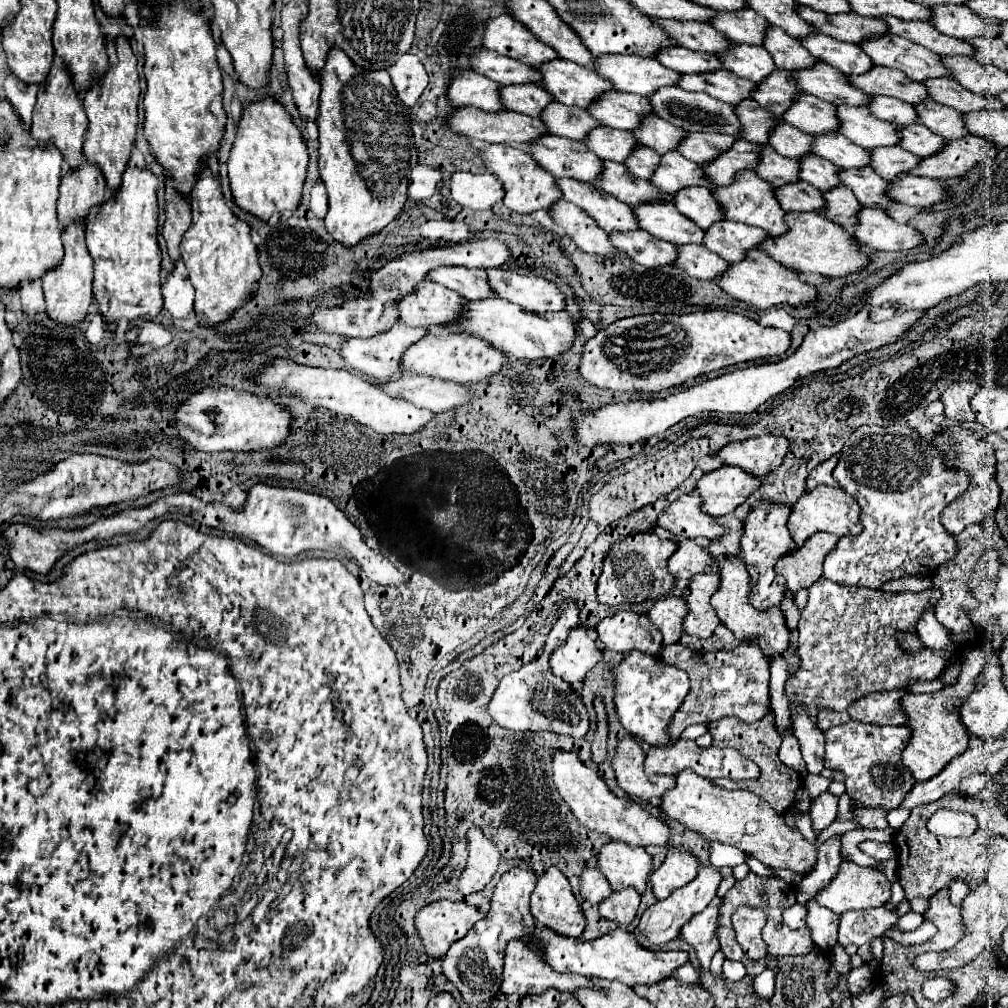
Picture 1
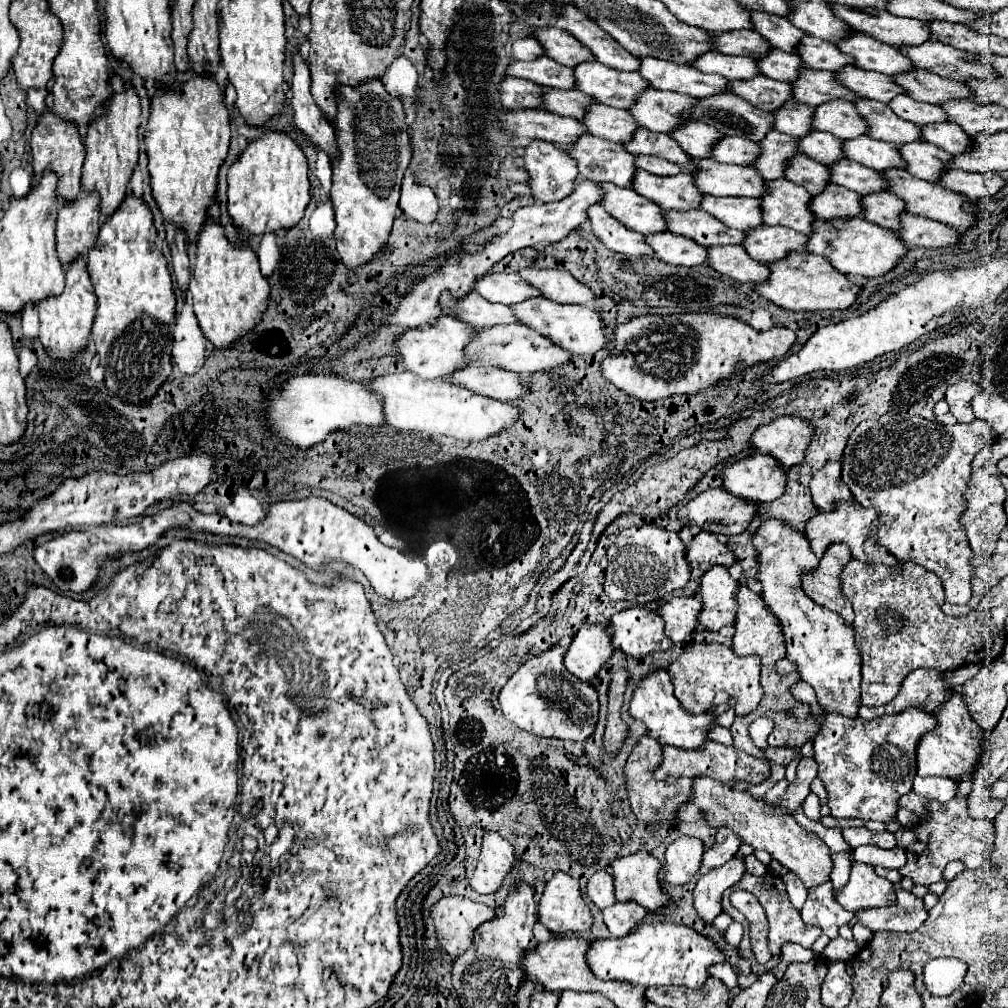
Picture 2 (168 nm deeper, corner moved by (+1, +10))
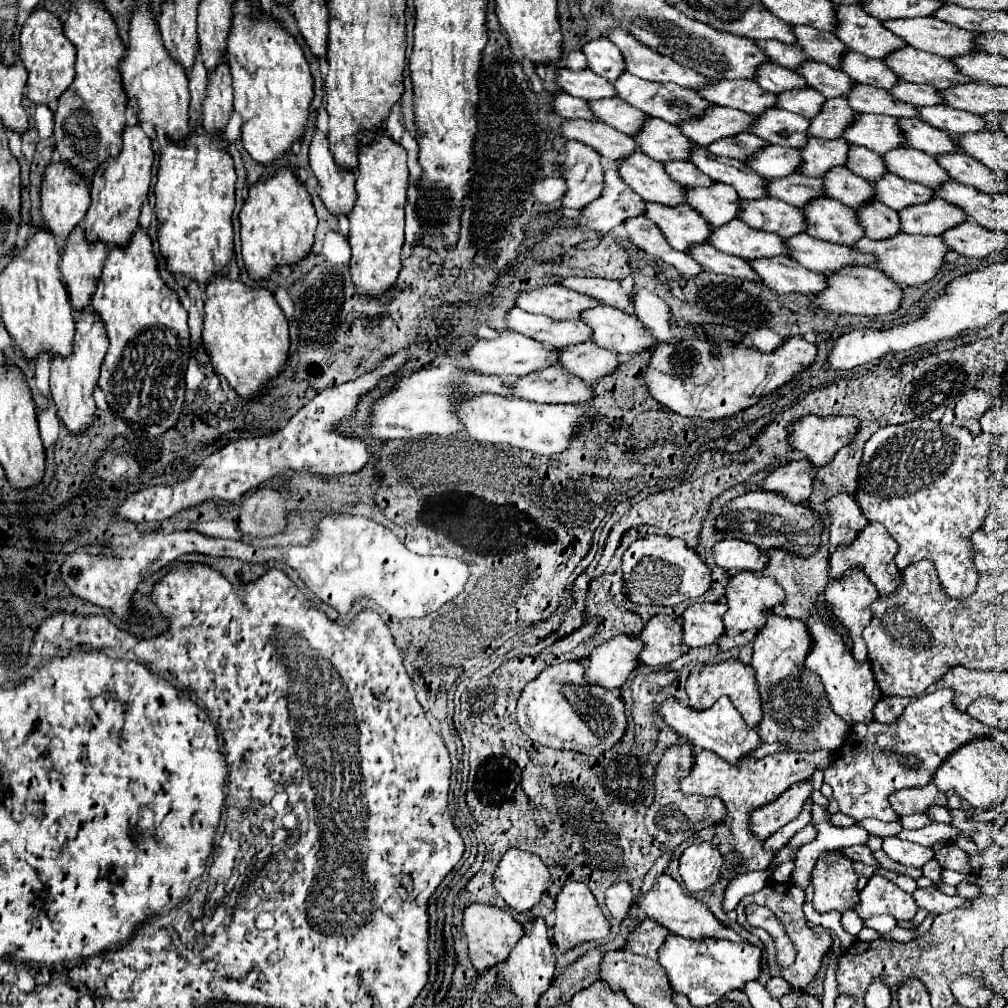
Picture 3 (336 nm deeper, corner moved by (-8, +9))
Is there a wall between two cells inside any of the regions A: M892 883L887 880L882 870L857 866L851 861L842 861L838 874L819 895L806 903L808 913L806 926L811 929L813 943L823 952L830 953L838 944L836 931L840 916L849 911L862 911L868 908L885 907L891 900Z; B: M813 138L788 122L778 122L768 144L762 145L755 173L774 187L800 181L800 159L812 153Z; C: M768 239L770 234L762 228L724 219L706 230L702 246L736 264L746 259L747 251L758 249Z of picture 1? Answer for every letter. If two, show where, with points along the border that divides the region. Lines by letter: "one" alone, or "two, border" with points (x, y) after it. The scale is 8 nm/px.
A: two, border (813, 900), (826, 907), (838, 915)
B: two, border (768, 142), (781, 155), (799, 160)
C: one

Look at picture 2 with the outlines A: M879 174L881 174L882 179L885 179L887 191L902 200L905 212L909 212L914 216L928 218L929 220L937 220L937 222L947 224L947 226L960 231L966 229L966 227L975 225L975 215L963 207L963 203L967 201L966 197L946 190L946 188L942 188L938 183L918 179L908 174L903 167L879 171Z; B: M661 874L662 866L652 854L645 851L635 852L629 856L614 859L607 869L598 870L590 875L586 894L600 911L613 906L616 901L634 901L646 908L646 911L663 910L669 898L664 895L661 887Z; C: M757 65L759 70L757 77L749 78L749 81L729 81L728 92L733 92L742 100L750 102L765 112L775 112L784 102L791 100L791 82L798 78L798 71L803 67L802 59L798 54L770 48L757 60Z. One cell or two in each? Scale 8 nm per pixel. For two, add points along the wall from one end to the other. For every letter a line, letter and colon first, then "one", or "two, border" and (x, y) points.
A: one
B: two, border (608, 868), (612, 878), (614, 895), (617, 900)
C: two, border (759, 73), (772, 79), (788, 81), (790, 83)

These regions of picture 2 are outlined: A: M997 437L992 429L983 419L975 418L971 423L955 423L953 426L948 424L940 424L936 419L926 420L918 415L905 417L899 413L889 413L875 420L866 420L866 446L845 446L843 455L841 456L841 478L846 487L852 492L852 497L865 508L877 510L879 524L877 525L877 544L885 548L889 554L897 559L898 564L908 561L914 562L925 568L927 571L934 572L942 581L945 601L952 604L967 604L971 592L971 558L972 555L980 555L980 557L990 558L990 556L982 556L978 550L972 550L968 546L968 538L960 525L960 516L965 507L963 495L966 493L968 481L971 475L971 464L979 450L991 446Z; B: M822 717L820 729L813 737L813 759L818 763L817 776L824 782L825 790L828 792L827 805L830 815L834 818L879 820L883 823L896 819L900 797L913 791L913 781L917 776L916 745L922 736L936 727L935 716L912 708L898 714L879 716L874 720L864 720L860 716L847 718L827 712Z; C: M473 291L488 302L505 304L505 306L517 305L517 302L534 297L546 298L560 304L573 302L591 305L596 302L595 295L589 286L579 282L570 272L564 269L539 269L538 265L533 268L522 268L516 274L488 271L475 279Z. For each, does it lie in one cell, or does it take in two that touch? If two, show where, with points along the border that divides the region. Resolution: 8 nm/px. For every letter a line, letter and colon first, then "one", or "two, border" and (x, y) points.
A: one
B: one
C: two, border (516, 275), (519, 275), (532, 285), (541, 296)

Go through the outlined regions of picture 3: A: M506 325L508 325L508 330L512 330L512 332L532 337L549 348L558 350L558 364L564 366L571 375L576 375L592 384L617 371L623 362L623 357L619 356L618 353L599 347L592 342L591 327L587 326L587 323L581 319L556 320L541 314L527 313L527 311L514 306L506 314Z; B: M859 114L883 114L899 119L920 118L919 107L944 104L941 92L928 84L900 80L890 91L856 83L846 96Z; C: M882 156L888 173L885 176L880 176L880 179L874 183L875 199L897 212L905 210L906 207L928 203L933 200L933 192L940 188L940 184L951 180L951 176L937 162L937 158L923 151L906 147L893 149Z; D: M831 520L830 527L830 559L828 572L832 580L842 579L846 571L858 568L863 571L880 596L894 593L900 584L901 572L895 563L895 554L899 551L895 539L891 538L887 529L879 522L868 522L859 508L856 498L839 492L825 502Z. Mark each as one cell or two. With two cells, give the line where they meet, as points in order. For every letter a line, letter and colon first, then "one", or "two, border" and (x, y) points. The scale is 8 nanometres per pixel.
A: two, border (591, 342), (572, 344), (558, 350)
B: two, border (889, 92), (896, 98), (909, 102), (916, 108)
C: two, border (888, 172), (893, 172), (903, 178), (927, 186), (932, 192)
D: two, border (868, 522), (848, 545), (837, 547), (831, 551)

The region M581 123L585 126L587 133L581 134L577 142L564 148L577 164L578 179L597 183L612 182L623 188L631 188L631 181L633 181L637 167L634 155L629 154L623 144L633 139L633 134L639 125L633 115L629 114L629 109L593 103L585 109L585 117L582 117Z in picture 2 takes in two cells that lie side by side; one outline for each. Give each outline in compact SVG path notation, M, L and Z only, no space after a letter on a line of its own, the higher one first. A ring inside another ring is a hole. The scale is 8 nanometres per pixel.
M595 103L585 109L585 117L582 117L581 123L591 136L619 145L631 141L639 127L633 115L629 114L629 109Z
M585 133L564 149L577 164L578 179L612 182L623 188L631 188L637 167L634 155L629 154L623 144Z

